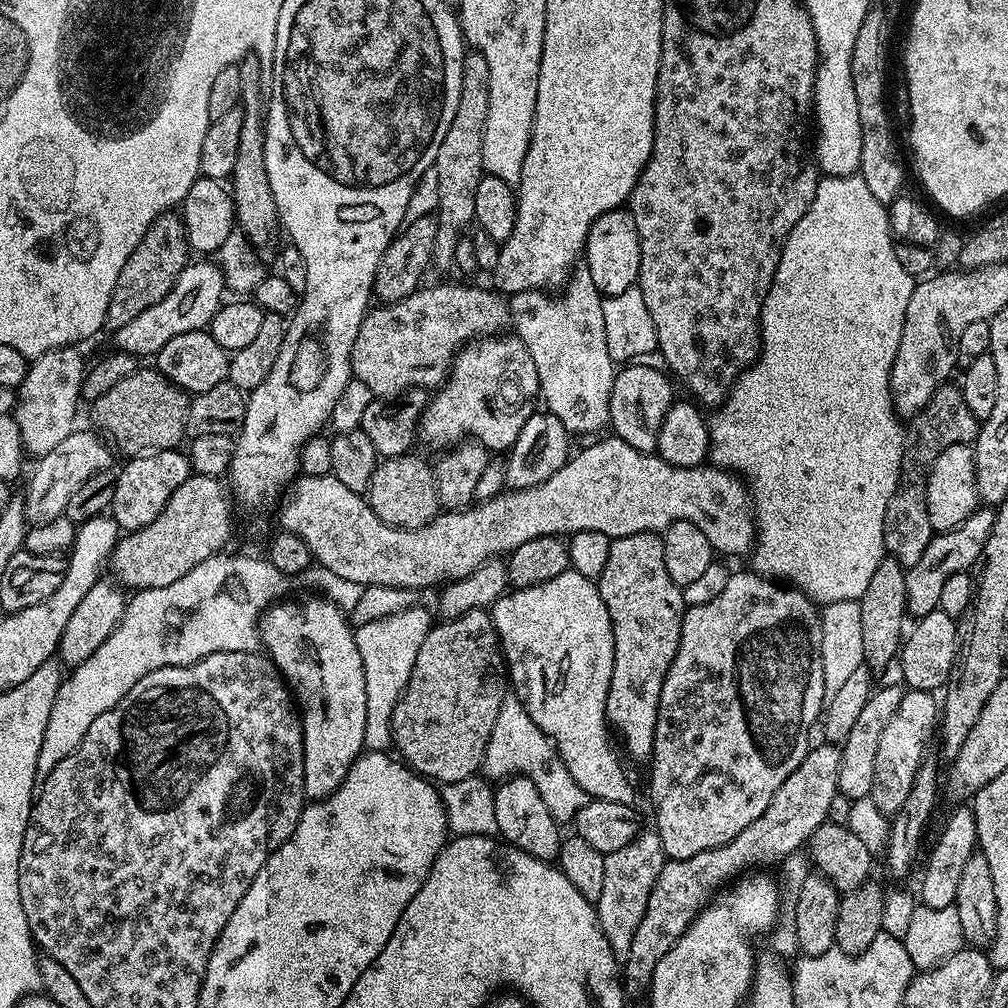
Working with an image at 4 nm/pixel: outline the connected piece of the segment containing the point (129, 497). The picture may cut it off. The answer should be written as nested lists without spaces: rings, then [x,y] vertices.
[[[174,448],[149,456],[134,456],[127,463],[124,469],[119,469],[114,486],[114,502],[110,509],[112,519],[125,533],[136,532],[154,522],[154,518],[162,514],[166,502],[170,502],[170,494],[174,494],[174,490],[178,490],[178,486],[182,486],[182,482],[193,475],[187,455]]]

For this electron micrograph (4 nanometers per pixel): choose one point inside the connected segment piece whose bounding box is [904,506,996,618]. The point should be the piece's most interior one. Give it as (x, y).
(951, 552)

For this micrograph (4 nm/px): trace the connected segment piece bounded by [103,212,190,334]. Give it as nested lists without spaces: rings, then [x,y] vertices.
[[[174,212],[159,216],[148,228],[142,242],[135,248],[134,253],[126,260],[126,265],[114,284],[114,292],[110,296],[107,307],[107,318],[103,329],[114,334],[126,326],[134,318],[148,310],[156,302],[160,302],[173,289],[174,282],[181,276],[182,270],[190,260],[190,247],[186,240],[184,222]]]

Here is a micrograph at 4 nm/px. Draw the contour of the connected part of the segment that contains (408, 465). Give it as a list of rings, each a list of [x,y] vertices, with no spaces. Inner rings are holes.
[[[417,454],[389,456],[381,459],[374,470],[366,499],[368,505],[386,522],[395,528],[420,528],[429,524],[441,511],[442,505],[436,493],[436,473],[431,463],[427,464]]]

